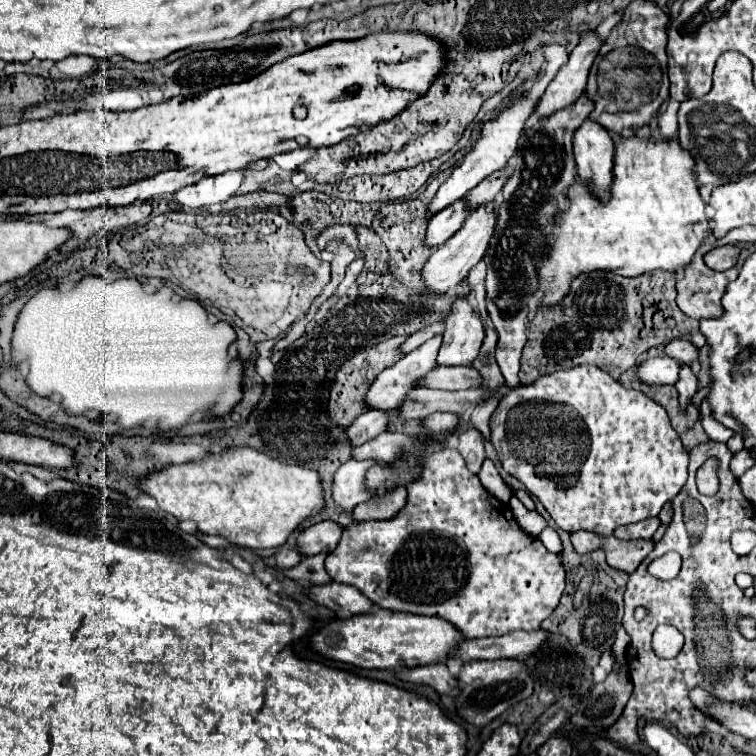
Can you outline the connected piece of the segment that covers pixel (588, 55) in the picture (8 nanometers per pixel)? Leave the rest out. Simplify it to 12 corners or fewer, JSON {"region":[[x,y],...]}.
{"region":[[581,35],[569,61],[539,99],[535,115],[575,103],[603,41]]}

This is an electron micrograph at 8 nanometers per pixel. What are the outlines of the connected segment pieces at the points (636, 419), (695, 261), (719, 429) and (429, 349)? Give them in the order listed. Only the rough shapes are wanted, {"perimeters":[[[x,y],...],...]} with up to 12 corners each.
{"perimeters":[[[595,365],[501,399],[491,443],[559,529],[687,481],[667,411]],[[699,247],[681,279],[677,305],[693,317],[721,317],[721,297],[737,269],[713,271]],[[703,401],[701,425],[713,441],[727,441],[731,429],[711,417],[707,401]],[[441,335],[389,369],[365,395],[365,407],[393,411],[435,367]]]}

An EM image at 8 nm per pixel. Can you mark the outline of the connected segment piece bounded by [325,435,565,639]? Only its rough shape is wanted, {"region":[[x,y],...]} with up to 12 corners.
{"region":[[457,450],[325,559],[381,609],[465,639],[537,631],[559,555]]}

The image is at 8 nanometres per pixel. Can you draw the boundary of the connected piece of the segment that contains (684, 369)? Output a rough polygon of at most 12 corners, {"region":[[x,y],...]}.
{"region":[[681,365],[679,389],[681,407],[697,391],[697,377],[689,365]]}

